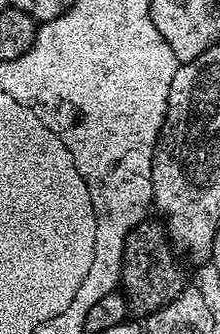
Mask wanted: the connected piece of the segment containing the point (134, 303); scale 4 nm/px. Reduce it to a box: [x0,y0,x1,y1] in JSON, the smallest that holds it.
[119,220,187,316]

